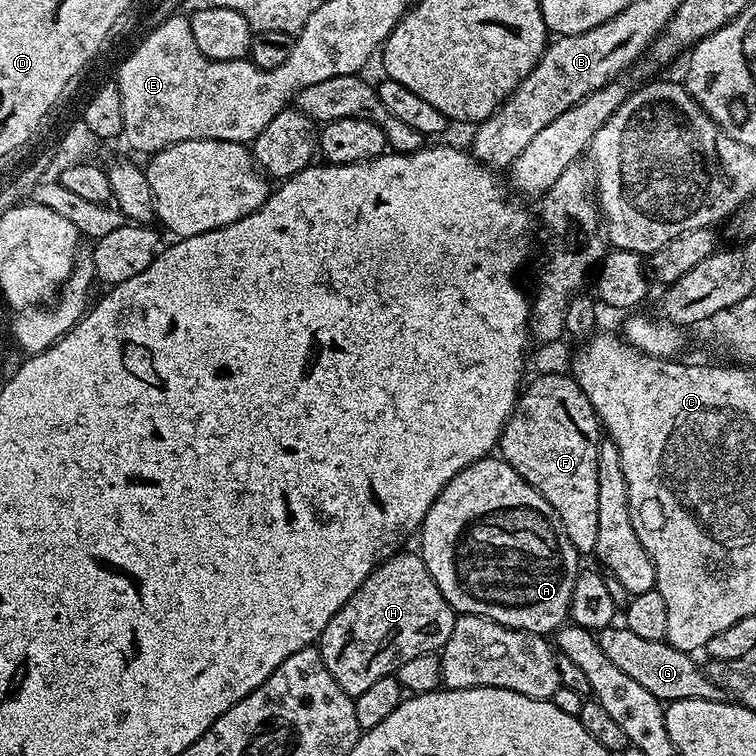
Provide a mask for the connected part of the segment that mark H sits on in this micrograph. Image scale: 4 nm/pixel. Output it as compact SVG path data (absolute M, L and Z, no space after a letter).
M415 551L395 552L377 564L366 582L350 594L342 610L330 618L318 641L322 662L330 670L330 678L355 698L378 678L393 675L402 662L410 662L418 654L439 653L450 638L450 630L454 630L457 615L430 578L423 558Z

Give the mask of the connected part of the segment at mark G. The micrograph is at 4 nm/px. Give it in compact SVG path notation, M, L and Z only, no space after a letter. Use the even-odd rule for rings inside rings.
M623 626L601 628L598 639L602 646L602 654L606 654L606 658L610 658L614 666L618 666L618 670L634 678L634 682L639 682L645 690L650 690L650 694L654 694L654 698L658 698L661 702L673 700L703 702L725 699L724 689L708 677L703 667L699 668L696 665L697 657L693 653L670 646L665 639L641 638L640 635L634 634L634 630Z

